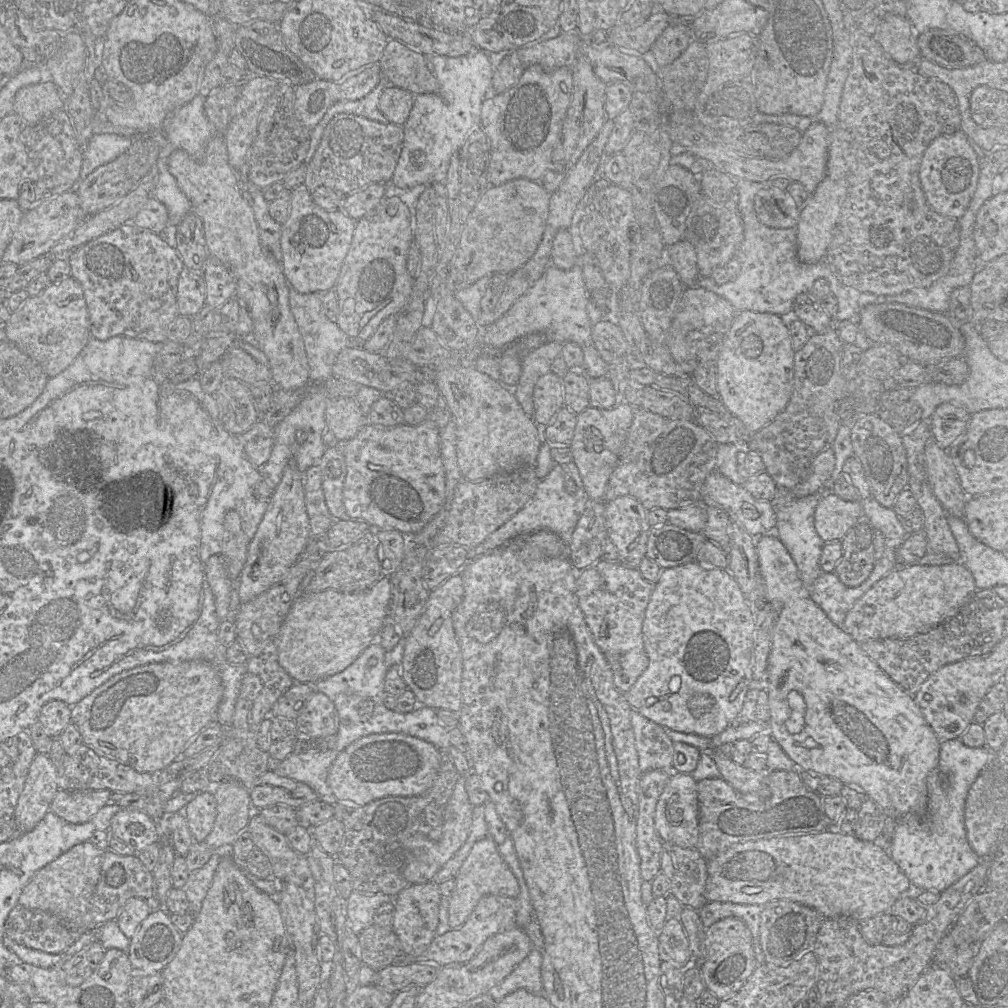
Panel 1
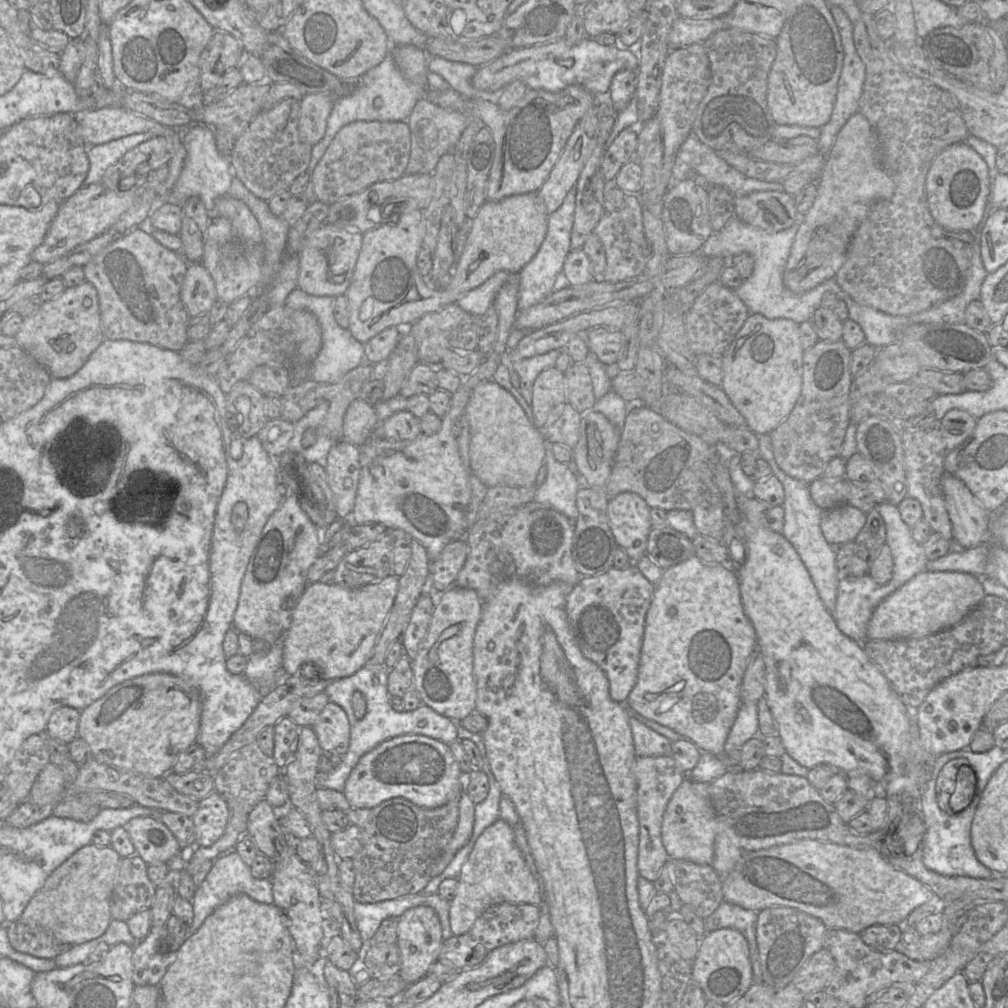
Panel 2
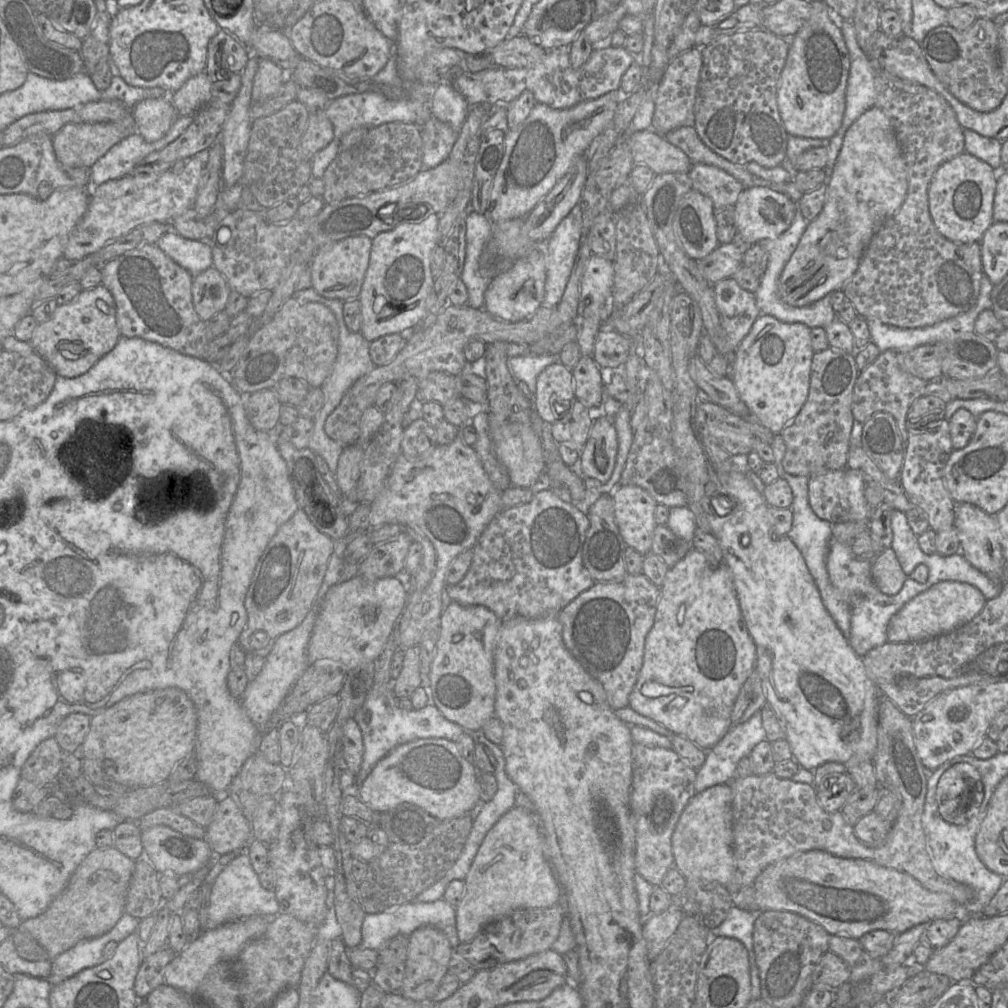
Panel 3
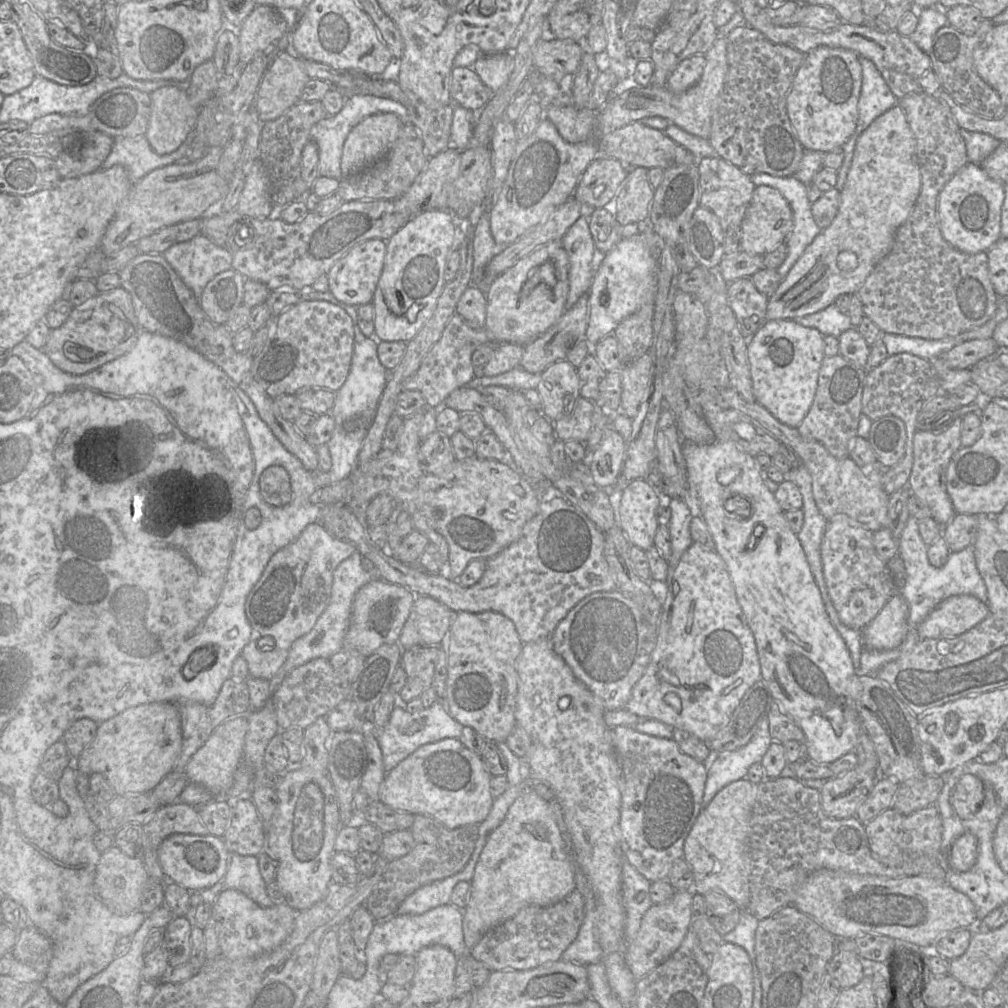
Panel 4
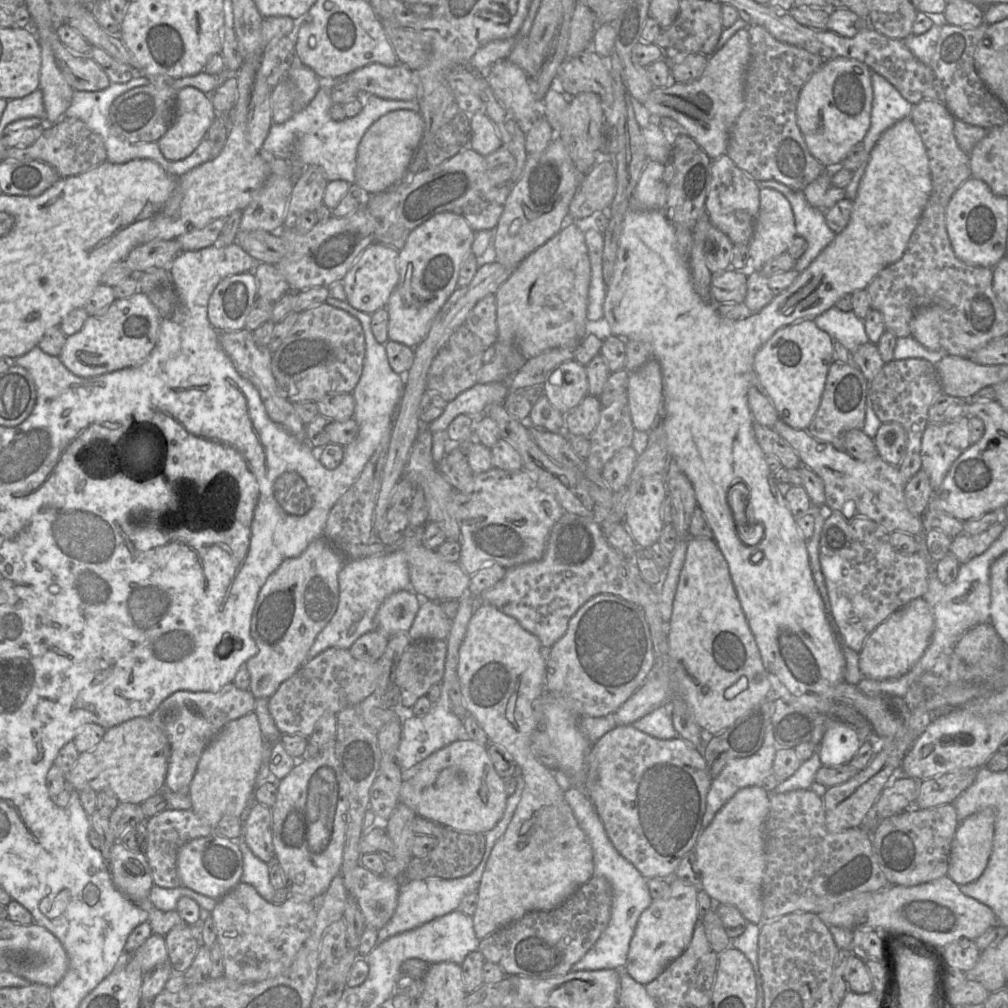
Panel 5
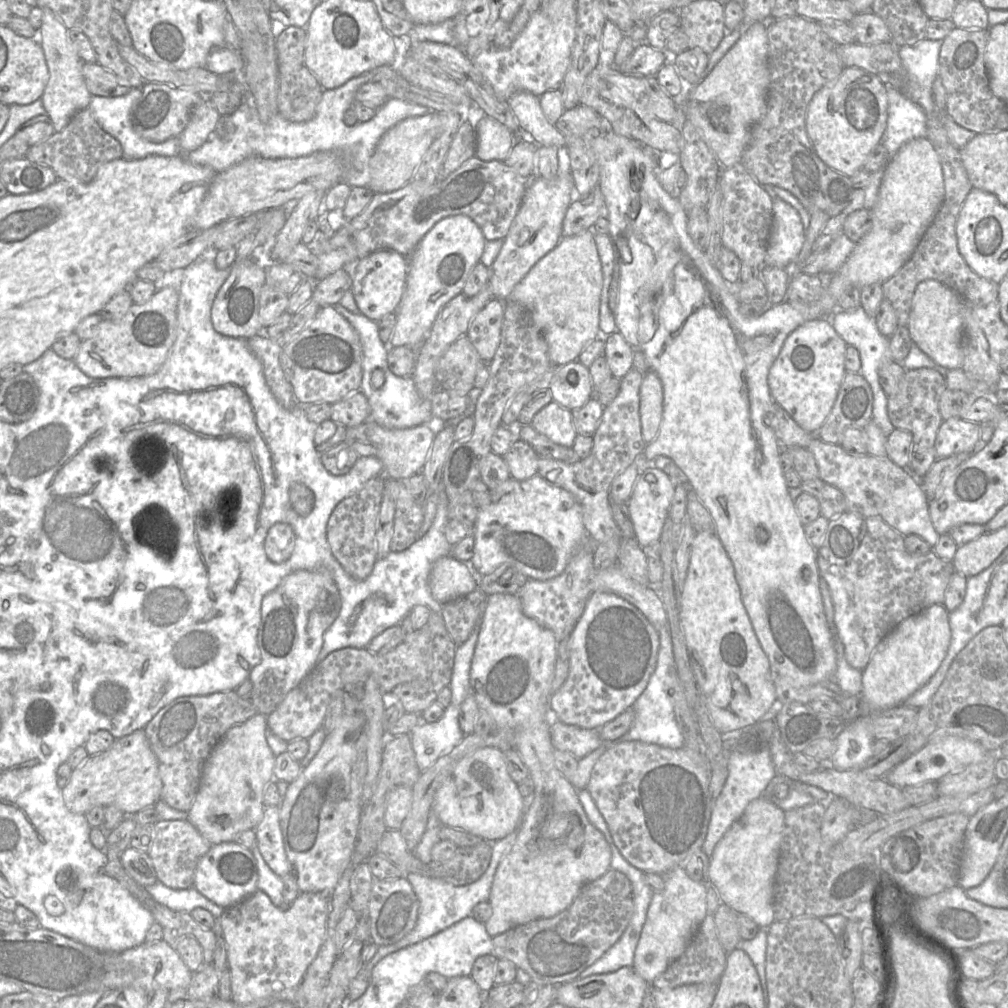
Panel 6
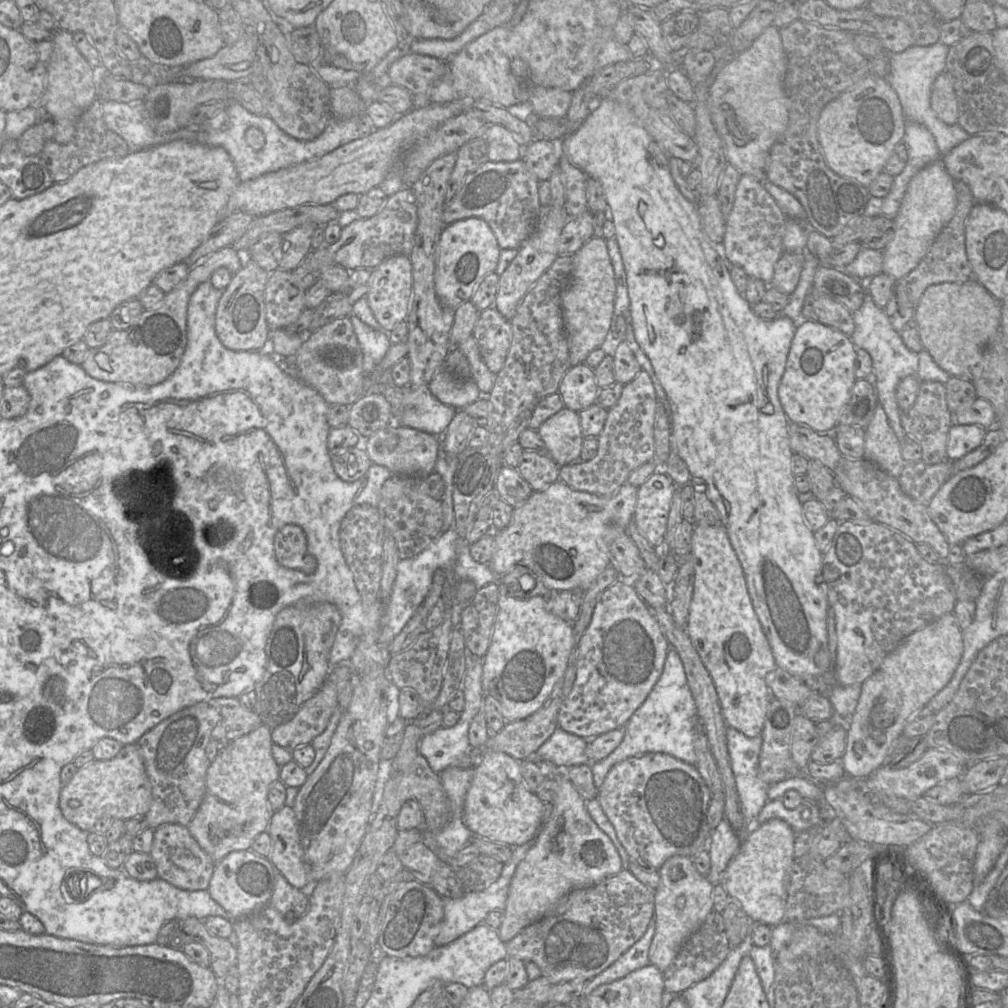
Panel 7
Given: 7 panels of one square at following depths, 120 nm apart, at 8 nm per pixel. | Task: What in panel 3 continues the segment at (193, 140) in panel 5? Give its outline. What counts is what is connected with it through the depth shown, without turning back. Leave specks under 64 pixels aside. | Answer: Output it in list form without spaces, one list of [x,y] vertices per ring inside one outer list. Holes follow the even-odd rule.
[[[148,98],[132,108],[138,133],[148,143],[160,140],[179,116],[170,98]]]

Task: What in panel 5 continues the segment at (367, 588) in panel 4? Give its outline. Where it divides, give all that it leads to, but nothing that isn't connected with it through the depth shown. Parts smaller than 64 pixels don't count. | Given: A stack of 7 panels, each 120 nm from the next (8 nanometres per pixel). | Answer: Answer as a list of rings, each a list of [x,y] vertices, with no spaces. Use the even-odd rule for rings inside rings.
[[[412,589],[390,594],[380,605],[375,619],[376,627],[389,638],[398,632],[408,632],[420,603]]]

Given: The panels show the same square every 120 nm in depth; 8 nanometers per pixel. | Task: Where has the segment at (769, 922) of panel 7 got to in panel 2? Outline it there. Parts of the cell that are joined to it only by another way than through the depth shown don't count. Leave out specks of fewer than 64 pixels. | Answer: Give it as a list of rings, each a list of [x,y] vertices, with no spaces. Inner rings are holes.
[[[687,774],[669,800],[661,827],[662,843],[669,859],[688,860],[702,865],[711,864],[717,824],[707,784],[693,781]]]

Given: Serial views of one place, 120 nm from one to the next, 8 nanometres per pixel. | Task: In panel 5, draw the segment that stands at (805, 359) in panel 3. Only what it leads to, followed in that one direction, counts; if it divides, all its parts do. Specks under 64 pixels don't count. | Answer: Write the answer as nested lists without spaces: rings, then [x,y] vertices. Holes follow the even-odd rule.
[[[813,320],[796,321],[777,330],[757,351],[754,369],[778,412],[779,418],[797,430],[806,430],[812,422],[821,402],[829,368],[833,360],[833,339],[819,329]]]

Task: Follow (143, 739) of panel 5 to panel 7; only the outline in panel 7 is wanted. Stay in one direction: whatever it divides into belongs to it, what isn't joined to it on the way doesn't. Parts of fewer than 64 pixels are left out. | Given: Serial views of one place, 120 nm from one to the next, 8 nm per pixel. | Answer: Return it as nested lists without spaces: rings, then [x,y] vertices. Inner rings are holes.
[[[137,743],[123,745],[112,759],[94,759],[79,768],[59,793],[59,807],[65,819],[86,832],[93,831],[95,823],[103,816],[126,821],[145,815],[151,801],[151,783]]]

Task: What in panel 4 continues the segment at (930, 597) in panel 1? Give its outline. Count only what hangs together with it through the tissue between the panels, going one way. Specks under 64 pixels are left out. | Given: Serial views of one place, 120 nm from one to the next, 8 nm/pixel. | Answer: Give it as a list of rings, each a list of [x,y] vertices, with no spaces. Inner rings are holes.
[[[972,595],[944,599],[917,627],[921,639],[956,637],[970,630],[989,614],[987,603]]]

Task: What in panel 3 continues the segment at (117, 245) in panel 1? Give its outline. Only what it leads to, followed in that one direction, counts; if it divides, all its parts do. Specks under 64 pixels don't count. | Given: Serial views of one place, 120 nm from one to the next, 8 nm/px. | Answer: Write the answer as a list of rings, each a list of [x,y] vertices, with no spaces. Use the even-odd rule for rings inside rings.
[[[157,244],[127,251],[100,266],[102,285],[113,295],[116,321],[122,337],[139,337],[205,358],[211,340],[206,323],[193,305],[192,275],[166,255]]]

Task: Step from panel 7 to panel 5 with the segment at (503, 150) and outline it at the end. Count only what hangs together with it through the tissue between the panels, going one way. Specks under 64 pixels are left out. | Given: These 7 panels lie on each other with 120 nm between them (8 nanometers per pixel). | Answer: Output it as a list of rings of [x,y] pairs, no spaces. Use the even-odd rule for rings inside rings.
[[[485,111],[471,114],[470,147],[479,154],[486,156],[503,145],[496,126]]]

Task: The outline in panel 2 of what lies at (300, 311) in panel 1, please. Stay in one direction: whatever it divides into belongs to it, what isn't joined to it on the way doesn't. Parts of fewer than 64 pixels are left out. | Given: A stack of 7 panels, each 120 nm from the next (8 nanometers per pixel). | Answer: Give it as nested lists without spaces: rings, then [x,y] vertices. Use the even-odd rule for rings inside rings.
[[[299,288],[292,291],[286,299],[286,306],[292,310],[305,310],[312,313],[318,320],[322,346],[317,357],[309,368],[309,378],[320,383],[334,383],[347,372],[366,362],[364,344],[357,341],[348,329],[341,328],[334,318],[335,297],[313,296]]]

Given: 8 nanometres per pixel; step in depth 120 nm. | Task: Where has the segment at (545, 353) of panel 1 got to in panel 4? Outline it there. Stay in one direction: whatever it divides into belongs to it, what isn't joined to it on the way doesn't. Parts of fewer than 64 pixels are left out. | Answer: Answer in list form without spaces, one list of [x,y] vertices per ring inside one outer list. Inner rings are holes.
[[[518,365],[507,372],[495,376],[475,376],[463,387],[477,389],[496,385],[515,390],[528,390],[536,389],[540,379],[541,374],[527,372],[521,365]]]

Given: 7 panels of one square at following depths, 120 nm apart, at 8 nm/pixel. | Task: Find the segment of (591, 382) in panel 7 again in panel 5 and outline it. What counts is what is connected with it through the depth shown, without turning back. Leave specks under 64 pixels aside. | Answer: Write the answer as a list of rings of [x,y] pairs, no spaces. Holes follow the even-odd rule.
[[[574,359],[565,361],[549,372],[543,387],[550,403],[566,414],[589,394],[585,366]]]

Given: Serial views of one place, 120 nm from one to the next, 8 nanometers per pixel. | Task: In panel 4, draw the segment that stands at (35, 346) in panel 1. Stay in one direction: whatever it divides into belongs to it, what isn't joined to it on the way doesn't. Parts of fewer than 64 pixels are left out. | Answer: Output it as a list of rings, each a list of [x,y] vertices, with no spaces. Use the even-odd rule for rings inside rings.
[[[119,287],[98,293],[83,305],[74,307],[67,320],[50,331],[42,351],[62,371],[83,375],[125,355],[135,346],[141,333],[132,298]]]

